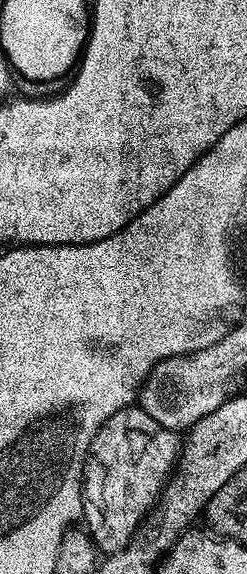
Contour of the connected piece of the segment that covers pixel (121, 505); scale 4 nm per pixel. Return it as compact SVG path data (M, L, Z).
M139 405L116 411L95 433L89 453L85 456L83 523L89 534L97 538L97 549L102 556L108 557L122 551L137 534L137 528L145 522L146 515L157 506L161 490L176 468L181 445L178 432L159 425L159 421L155 421L155 417L148 415Z

